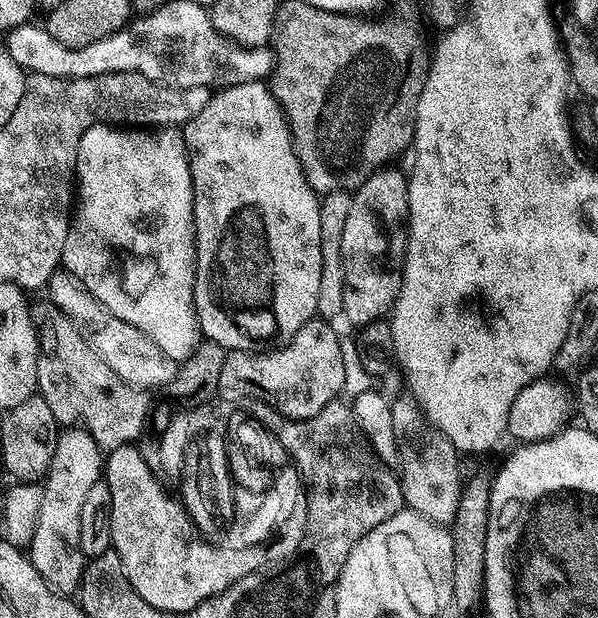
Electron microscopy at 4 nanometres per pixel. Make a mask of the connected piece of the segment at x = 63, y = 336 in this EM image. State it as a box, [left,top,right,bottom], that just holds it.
[31,300,150,451]

